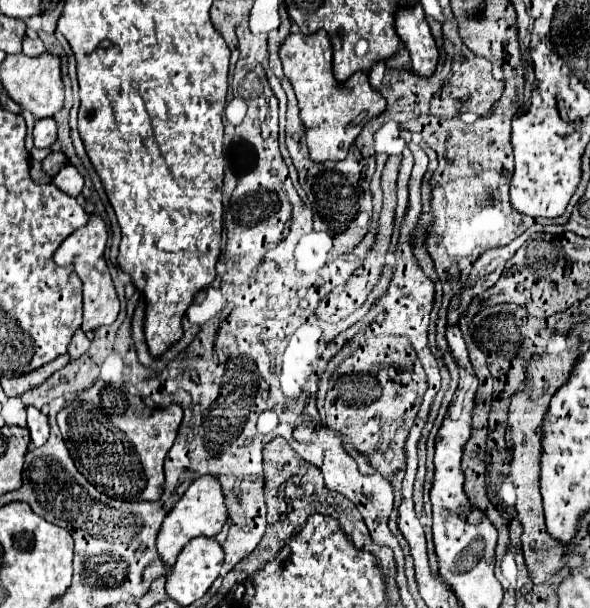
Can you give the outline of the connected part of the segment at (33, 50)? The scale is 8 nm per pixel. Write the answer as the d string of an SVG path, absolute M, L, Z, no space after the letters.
M28 36L24 38L24 50L22 50L26 56L40 56L44 52L44 44L42 40L30 40Z

